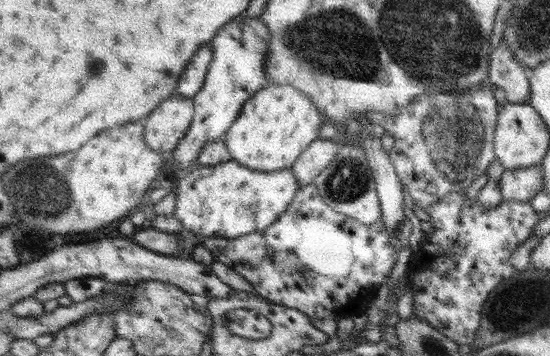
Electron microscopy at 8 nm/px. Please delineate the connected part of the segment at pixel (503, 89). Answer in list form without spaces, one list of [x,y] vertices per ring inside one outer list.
[[[499,41],[487,62],[487,85],[498,105],[526,104],[529,97],[529,69],[513,57],[505,41]]]

